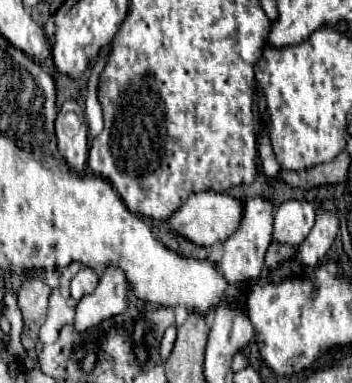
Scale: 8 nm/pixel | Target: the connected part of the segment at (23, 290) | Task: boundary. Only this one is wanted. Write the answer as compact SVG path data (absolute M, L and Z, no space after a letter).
M40 275L26 279L18 291L18 307L24 319L22 345L26 351L32 351L38 343L38 329L48 315L48 297L50 287L44 283Z

